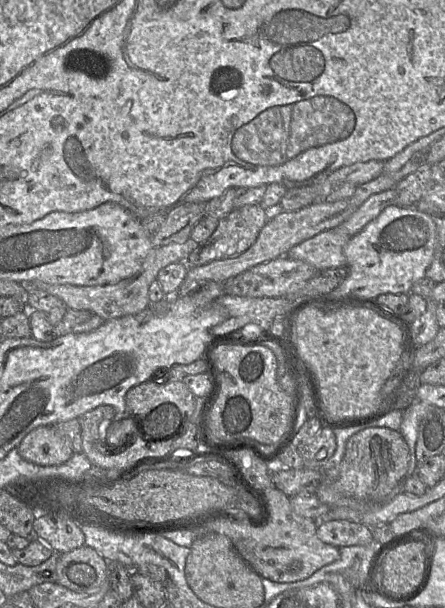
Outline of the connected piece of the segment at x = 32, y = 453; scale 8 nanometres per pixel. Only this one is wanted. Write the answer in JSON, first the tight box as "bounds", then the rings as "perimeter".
{"bounds":[18,426,74,466],"perimeter":[[[40,426],[29,432],[18,452],[24,460],[40,466],[61,465],[74,453],[70,440],[54,426]]]}

